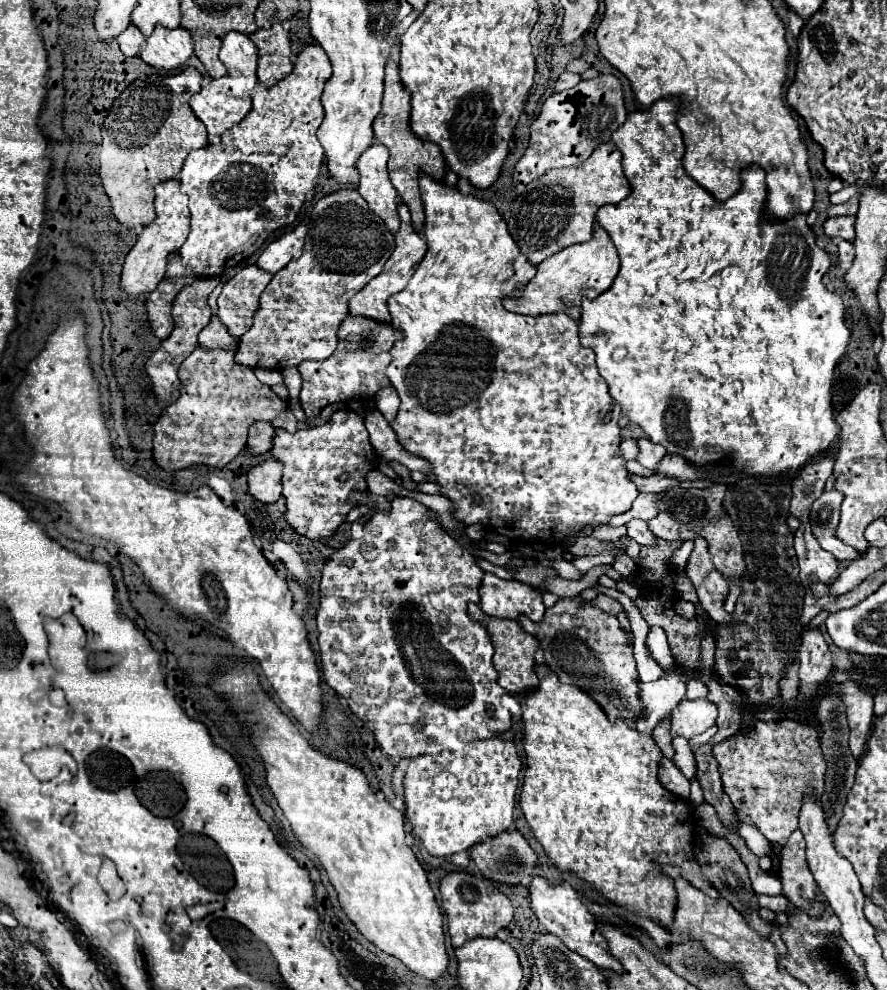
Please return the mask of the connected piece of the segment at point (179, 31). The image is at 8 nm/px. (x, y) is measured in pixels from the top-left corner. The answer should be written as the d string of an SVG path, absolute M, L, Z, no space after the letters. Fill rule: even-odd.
M157 25L157 29L147 37L141 49L141 59L159 69L177 69L193 55L191 33L185 27L167 29Z

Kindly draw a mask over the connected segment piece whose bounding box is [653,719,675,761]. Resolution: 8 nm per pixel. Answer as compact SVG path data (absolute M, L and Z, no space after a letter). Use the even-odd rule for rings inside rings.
M665 719L663 725L659 725L657 731L653 731L653 737L655 737L657 747L663 751L663 755L673 761L673 759L675 759L675 749L673 749L671 735L669 735L669 719Z

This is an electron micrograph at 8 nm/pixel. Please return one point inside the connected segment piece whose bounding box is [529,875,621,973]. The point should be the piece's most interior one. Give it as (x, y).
(557, 906)

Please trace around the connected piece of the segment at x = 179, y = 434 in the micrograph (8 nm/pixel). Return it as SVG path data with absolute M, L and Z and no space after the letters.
M197 347L181 363L183 391L155 423L153 457L165 471L189 465L225 467L247 445L247 429L255 421L273 421L285 401L263 385L251 367L235 361L235 351Z

